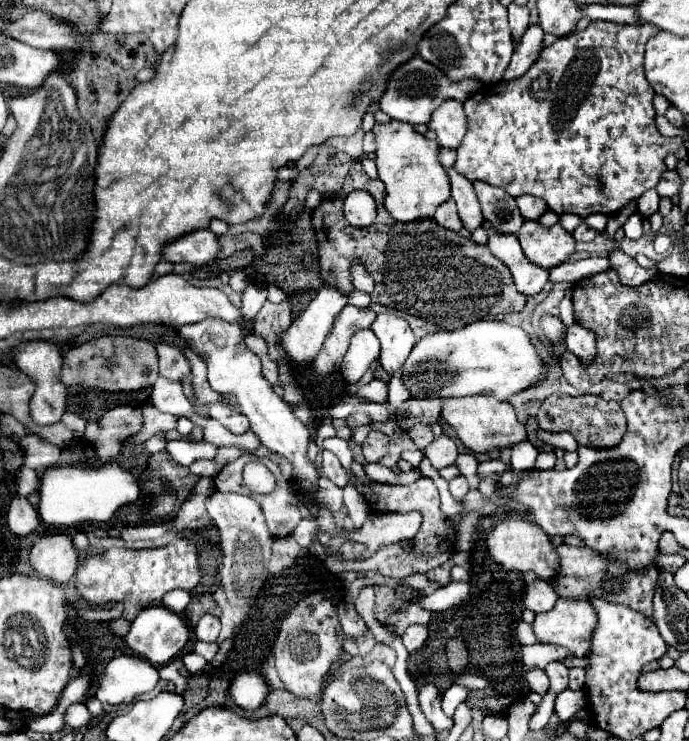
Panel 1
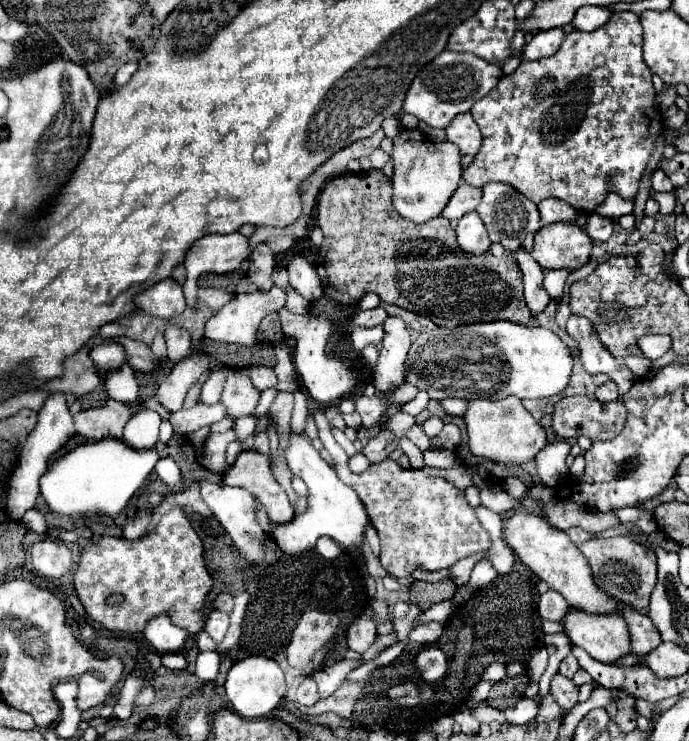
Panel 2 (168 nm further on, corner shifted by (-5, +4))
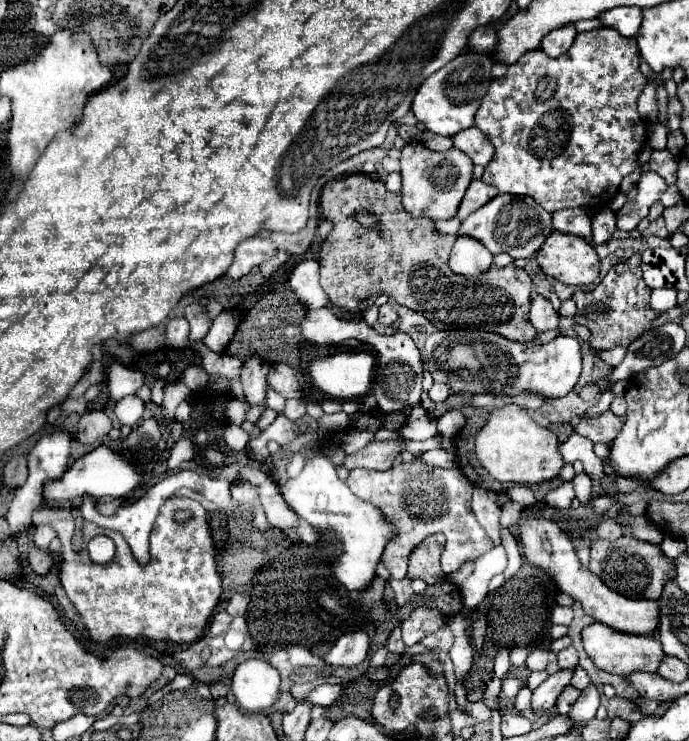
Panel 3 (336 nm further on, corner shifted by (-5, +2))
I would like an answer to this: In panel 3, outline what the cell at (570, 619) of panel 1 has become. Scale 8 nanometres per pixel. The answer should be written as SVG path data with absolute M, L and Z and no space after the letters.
M593 622L589 626L583 628L581 632L581 640L583 640L583 648L587 652L587 656L593 660L593 664L605 672L611 674L619 674L619 676L627 676L633 670L643 670L643 672L655 672L661 658L665 656L659 644L659 638L651 638L651 636L639 636L639 634L627 634L627 632L619 632L611 626L605 626L601 622Z

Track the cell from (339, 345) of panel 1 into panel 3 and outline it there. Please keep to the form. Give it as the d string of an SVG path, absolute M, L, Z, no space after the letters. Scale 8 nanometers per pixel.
M383 304L383 306L379 308L379 322L381 322L383 326L391 326L395 320L397 320L397 312L393 310L393 306L391 306L391 304Z

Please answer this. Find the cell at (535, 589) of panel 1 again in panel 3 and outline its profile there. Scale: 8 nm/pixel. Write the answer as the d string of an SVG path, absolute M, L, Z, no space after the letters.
M553 606L551 616L549 616L551 624L571 624L573 620L573 610L569 606Z

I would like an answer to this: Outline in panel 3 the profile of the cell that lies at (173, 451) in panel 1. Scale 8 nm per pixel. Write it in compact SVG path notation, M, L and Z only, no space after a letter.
M229 424L223 428L223 440L233 452L241 452L249 442L249 434L243 432L239 426Z

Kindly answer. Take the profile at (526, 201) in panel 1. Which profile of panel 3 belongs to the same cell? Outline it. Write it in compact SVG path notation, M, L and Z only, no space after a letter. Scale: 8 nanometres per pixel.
M559 210L553 214L553 226L565 234L577 234L585 240L591 240L591 218L585 210Z

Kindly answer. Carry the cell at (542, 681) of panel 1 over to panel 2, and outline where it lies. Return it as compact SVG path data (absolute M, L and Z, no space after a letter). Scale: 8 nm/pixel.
M557 674L557 676L551 680L551 694L553 694L555 702L557 702L563 710L567 710L567 708L571 708L571 704L577 704L577 702L579 702L579 700L577 700L579 688L577 688L569 678L565 678L565 676L561 676L561 674Z

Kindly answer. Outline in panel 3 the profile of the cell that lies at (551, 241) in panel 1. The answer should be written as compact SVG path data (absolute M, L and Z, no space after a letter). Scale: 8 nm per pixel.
M555 230L547 236L535 260L547 276L563 284L583 286L595 282L599 276L599 256L595 248L575 234L561 234Z

